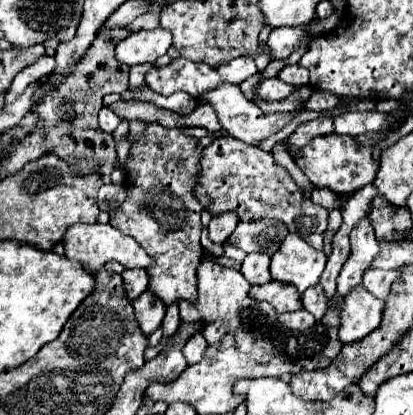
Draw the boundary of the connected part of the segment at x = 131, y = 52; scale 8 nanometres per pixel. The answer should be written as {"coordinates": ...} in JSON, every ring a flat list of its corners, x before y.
{"coordinates":[[151,29,151,31,139,31,125,37,117,49,115,57,125,65,139,65,139,63,153,63,161,55,167,53,171,47,173,35,167,29]]}

